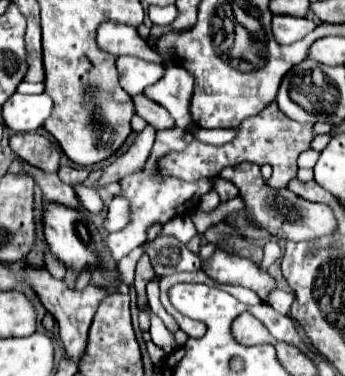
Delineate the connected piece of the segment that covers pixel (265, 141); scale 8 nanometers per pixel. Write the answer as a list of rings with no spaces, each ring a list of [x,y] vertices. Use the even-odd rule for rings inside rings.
[[[272,101],[264,111],[258,115],[252,115],[244,119],[238,127],[236,137],[220,147],[214,145],[204,145],[198,139],[194,139],[184,151],[180,153],[168,153],[158,159],[156,167],[160,175],[164,177],[178,177],[184,181],[196,181],[196,179],[206,179],[206,177],[216,177],[224,167],[238,165],[242,161],[250,161],[256,165],[272,165],[272,176],[266,181],[269,187],[280,189],[288,185],[290,179],[296,177],[296,159],[302,151],[306,151],[314,139],[312,123],[296,123],[294,119],[288,119],[284,111],[280,111],[278,103]]]

